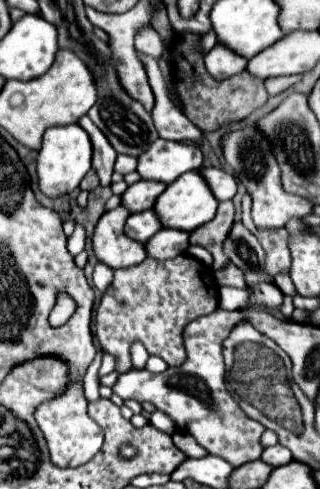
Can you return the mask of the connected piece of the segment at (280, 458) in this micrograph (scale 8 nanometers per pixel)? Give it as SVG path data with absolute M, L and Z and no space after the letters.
M277 444L277 446L265 448L265 452L263 452L261 460L263 460L263 462L267 462L267 464L271 464L273 468L277 468L277 466L283 466L283 464L291 462L291 460L293 460L293 456L291 456L291 450L289 450L289 448L285 448L285 446Z

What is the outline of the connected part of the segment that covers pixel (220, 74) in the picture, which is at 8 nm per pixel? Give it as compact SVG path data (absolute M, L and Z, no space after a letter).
M215 44L215 48L205 54L205 68L213 78L223 80L243 72L247 68L247 60L231 52L231 48L223 48L223 44Z

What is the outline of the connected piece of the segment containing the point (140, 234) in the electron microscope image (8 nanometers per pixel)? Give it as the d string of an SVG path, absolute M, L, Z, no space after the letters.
M145 210L145 212L139 212L139 214L131 214L127 218L125 234L129 238L133 238L133 240L147 242L161 228L163 228L163 224L159 224L159 218L155 216L155 212L153 210Z

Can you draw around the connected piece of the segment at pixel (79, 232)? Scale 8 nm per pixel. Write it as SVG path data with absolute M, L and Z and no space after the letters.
M79 224L79 226L75 226L75 232L71 234L71 238L69 238L69 242L67 242L67 246L69 246L69 252L73 254L73 256L77 256L83 248L85 248L85 226L83 224Z

